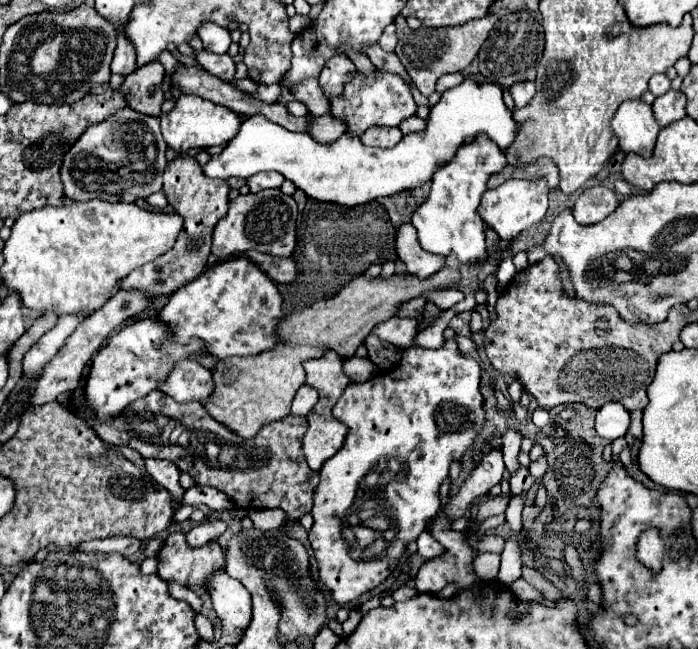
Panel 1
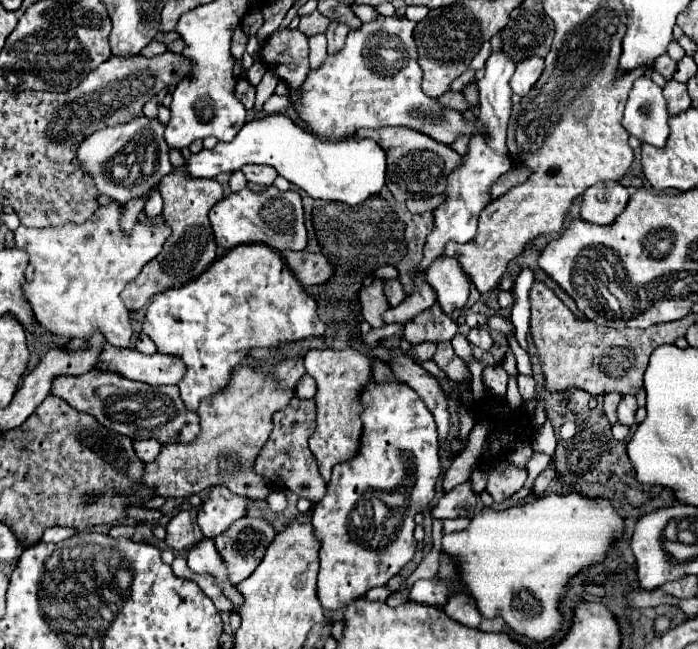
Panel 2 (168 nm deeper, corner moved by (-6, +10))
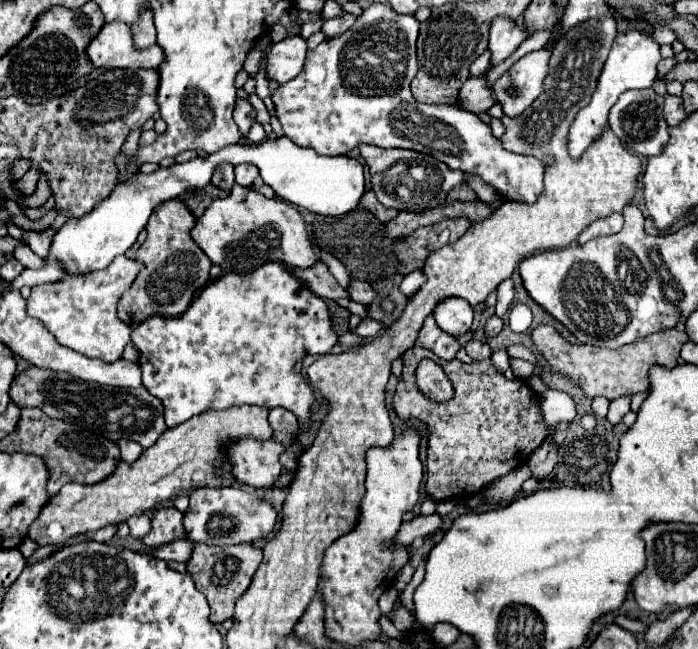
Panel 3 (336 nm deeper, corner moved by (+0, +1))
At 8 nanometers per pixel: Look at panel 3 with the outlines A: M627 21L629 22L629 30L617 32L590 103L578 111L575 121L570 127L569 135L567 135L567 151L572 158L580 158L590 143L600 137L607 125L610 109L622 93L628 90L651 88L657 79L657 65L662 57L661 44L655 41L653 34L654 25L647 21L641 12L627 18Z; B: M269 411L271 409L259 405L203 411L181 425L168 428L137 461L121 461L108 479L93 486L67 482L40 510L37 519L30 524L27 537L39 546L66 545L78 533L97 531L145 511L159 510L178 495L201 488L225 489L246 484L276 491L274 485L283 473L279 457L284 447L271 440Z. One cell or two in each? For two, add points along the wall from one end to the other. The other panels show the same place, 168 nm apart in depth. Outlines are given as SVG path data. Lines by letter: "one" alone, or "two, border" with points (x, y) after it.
A: one
B: two, border (270, 440), (245, 437), (231, 443), (226, 448), (232, 473), (240, 483)

